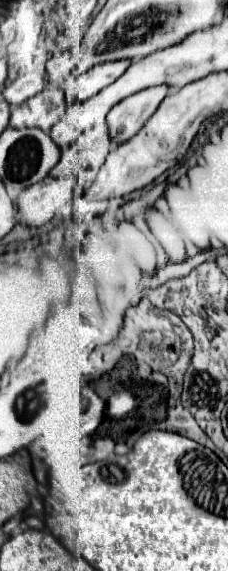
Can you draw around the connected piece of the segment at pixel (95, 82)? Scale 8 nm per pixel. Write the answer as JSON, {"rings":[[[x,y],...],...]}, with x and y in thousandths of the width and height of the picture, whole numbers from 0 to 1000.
{"rings":[[[570,103],[535,107],[474,107],[474,110],[439,110],[412,114],[360,138],[351,138],[351,159],[342,159],[342,173],[386,173],[404,166],[421,166],[439,156],[456,156],[465,149],[500,145],[526,131],[544,131],[544,124],[570,117]]]}

